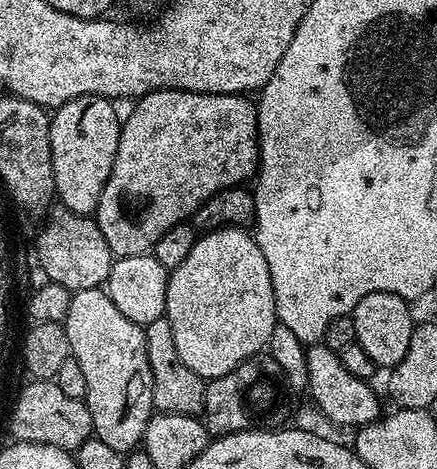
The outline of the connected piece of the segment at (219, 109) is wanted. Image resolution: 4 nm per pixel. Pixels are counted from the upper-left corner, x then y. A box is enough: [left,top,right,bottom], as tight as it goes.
[94,89,259,256]

